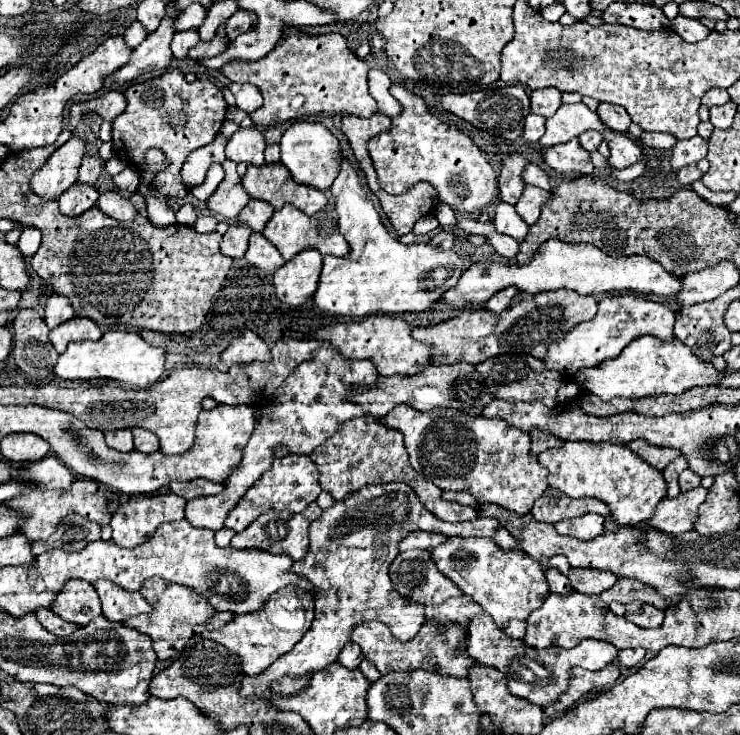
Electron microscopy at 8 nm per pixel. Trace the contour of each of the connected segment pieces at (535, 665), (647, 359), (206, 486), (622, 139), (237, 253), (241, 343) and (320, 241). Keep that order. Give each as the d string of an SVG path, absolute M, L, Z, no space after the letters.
M477 615L473 623L469 623L469 643L467 643L467 653L481 665L489 665L499 669L505 679L507 679L507 689L511 695L527 699L535 705L549 705L557 701L557 697L567 689L569 681L569 671L571 668L579 666L592 671L601 670L617 657L617 648L607 641L599 639L585 639L573 649L561 649L561 647L549 647L545 651L537 651L533 647L525 647L523 643L519 645L521 639L511 639L501 629L489 619L489 615Z
M641 335L633 339L617 359L609 359L599 363L597 367L577 371L577 375L573 375L573 381L581 389L601 397L603 401L611 401L615 397L641 399L661 393L685 393L692 387L717 385L721 377L723 375L713 367L713 363L697 359L691 349L679 339L661 341L653 335Z
M197 479L197 483L171 483L171 491L185 499L195 499L201 495L217 495L217 491L223 491L223 485L205 483L205 479Z
M611 133L609 137L605 137L605 141L609 143L609 149L611 149L611 159L609 159L611 167L623 169L623 167L629 167L641 159L639 143L631 137L627 137L625 133L623 135Z
M231 225L221 239L221 253L227 257L243 257L247 251L247 241L251 237L251 229L247 225Z
M243 331L221 353L221 361L217 369L229 371L231 365L249 365L253 361L269 361L269 359L271 359L271 351L267 343L261 337L257 337L253 331Z
M285 205L283 209L275 211L273 219L265 227L265 237L271 239L271 243L279 249L285 261L293 259L297 253L305 249L317 249L321 255L335 255L335 257L345 257L349 253L349 243L345 237L339 233L339 223L337 223L337 213L333 205L327 205L321 209L317 215L307 217L303 211L297 211L293 205Z

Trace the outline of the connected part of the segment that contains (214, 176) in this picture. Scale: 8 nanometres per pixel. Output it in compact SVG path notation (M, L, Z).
M211 165L209 171L207 171L205 181L203 181L199 187L193 187L191 193L193 193L195 199L205 201L205 199L217 189L217 185L219 185L221 181L223 181L223 167L221 167L221 165Z

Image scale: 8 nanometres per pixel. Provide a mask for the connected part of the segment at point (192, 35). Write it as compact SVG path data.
M185 29L185 31L177 31L173 35L173 41L171 41L171 51L177 59L185 57L187 51L199 43L199 31L197 29Z

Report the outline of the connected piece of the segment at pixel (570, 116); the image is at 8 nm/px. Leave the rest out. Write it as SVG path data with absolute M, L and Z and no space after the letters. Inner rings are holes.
M583 103L561 105L557 109L557 113L547 119L547 131L545 131L545 135L541 137L539 143L543 147L553 147L553 145L559 145L559 143L567 143L567 141L579 137L587 129L595 129L603 135L611 133L601 123L599 115L595 111L591 111L587 105L583 105Z

